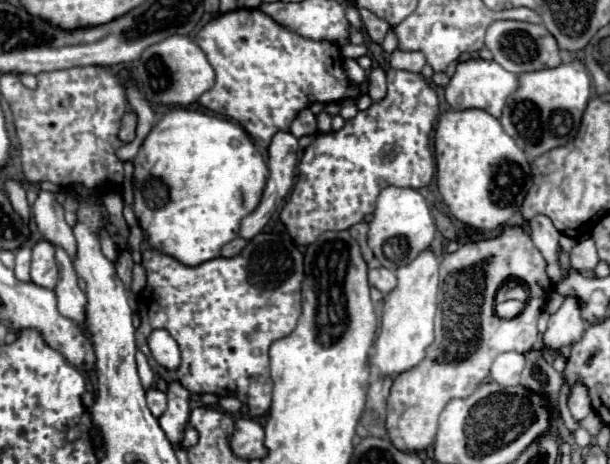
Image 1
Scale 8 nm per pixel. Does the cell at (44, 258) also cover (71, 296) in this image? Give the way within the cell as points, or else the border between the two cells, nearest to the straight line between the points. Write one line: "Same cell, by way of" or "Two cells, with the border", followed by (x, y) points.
Two cells, with the border (53, 290), (57, 286), (57, 283), (59, 282), (59, 268), (58, 263), (55, 259), (55, 247)

